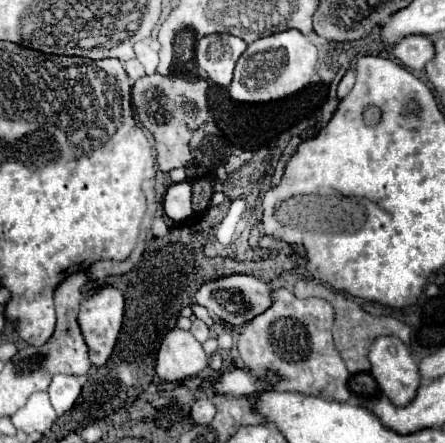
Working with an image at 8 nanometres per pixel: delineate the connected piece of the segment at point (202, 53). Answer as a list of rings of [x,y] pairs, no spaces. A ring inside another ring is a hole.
[[[229,33],[205,35],[197,43],[197,63],[207,71],[209,79],[221,87],[227,87],[233,79],[233,69],[247,43],[241,37]]]

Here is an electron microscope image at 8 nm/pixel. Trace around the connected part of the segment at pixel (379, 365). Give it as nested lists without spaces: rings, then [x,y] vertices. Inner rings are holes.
[[[379,337],[371,347],[369,361],[371,375],[381,393],[393,405],[409,405],[421,385],[421,375],[409,347],[397,337]]]

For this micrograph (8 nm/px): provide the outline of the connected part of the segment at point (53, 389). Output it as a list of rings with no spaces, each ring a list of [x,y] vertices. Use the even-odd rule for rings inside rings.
[[[55,375],[49,389],[47,389],[47,393],[51,397],[53,409],[59,415],[63,415],[75,405],[75,401],[77,401],[77,397],[81,393],[81,383],[73,375]]]

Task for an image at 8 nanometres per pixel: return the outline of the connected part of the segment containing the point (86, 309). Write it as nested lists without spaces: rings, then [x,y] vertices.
[[[105,287],[81,301],[79,325],[89,345],[89,357],[97,367],[113,353],[123,323],[123,305],[123,293],[115,287]]]

